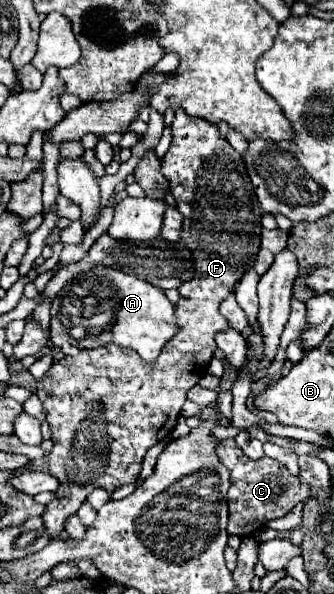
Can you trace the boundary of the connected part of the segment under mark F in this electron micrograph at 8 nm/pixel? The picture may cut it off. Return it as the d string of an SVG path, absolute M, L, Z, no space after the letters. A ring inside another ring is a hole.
M175 111L173 143L171 143L167 155L161 159L161 173L169 179L169 183L171 183L171 195L173 195L173 199L175 199L175 203L177 203L177 209L179 209L179 211L183 213L183 217L185 217L181 235L183 235L183 241L187 243L187 247L191 249L193 261L195 261L195 277L179 287L181 299L179 299L179 303L177 303L175 315L177 315L177 323L179 323L181 329L179 329L179 333L163 347L161 355L159 355L153 363L139 361L139 355L137 355L135 351L131 351L131 349L121 349L121 347L117 347L117 345L107 345L107 347L97 347L97 349L85 349L85 351L79 351L79 355L75 355L75 357L63 357L61 361L55 361L53 367L47 371L47 375L37 383L37 397L41 399L41 403L43 403L45 411L47 411L47 423L49 423L49 427L51 427L51 439L53 439L53 443L55 443L55 445L53 445L53 451L49 453L49 473L59 479L59 489L55 491L57 497L45 505L45 515L43 515L47 533L49 533L51 537L59 537L59 533L63 531L65 519L67 519L69 515L77 513L77 509L87 501L87 495L89 495L95 487L101 487L101 489L105 489L107 493L113 493L113 491L119 489L121 485L133 483L133 481L139 477L139 473L141 473L141 463L143 463L143 457L145 457L147 449L153 447L155 443L159 443L161 439L169 437L169 433L173 431L173 427L175 427L175 423L177 423L177 419L179 419L179 411L181 411L181 407L183 407L183 403L185 403L185 399L187 399L187 391L189 391L191 387L195 387L195 385L199 383L199 379L207 373L205 369L207 369L211 357L213 357L213 351L217 349L215 335L217 335L219 331L223 331L223 329L229 327L229 323L227 323L227 321L221 317L221 313L219 313L219 303L221 303L227 295L233 293L235 283L243 277L243 273L249 271L249 269L253 269L253 263L255 263L255 257L257 257L257 251L259 251L259 243L261 243L261 241L259 241L259 233L261 233L261 215L263 215L261 205L259 205L259 201L257 201L257 195L255 195L255 191L253 191L253 185L251 185L251 181L249 181L249 175L247 175L247 169L245 169L245 163L243 163L241 155L239 155L237 151L233 151L233 147L231 147L225 139L219 137L219 129L217 129L215 125L207 123L205 119L193 119L193 117L187 115L185 111Z

